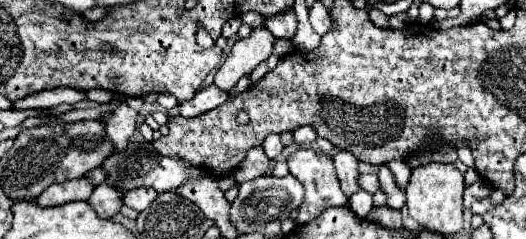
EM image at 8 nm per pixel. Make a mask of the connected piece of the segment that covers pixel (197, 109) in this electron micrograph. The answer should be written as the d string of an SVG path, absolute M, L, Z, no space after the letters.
M212 84L212 86L208 86L208 88L198 90L192 100L180 104L180 116L186 116L186 118L200 116L200 114L204 114L204 112L208 112L208 110L218 108L218 106L224 104L226 100L228 100L228 94Z

